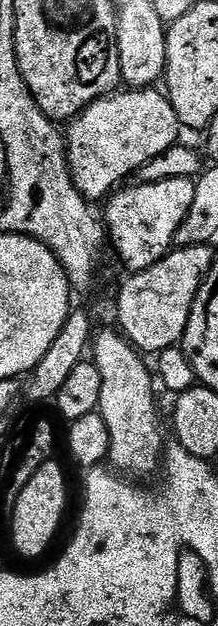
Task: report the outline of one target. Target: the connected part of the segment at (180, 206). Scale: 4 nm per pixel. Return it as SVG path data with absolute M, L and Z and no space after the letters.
M181 178L138 182L133 185L122 188L127 190L119 189L109 195L105 203L104 229L109 241L114 241L114 250L118 253L119 260L127 266L127 271L137 272L152 268L152 264L170 253L175 245L177 229L184 223L184 218L188 216L188 210L192 206L195 183L189 178Z

